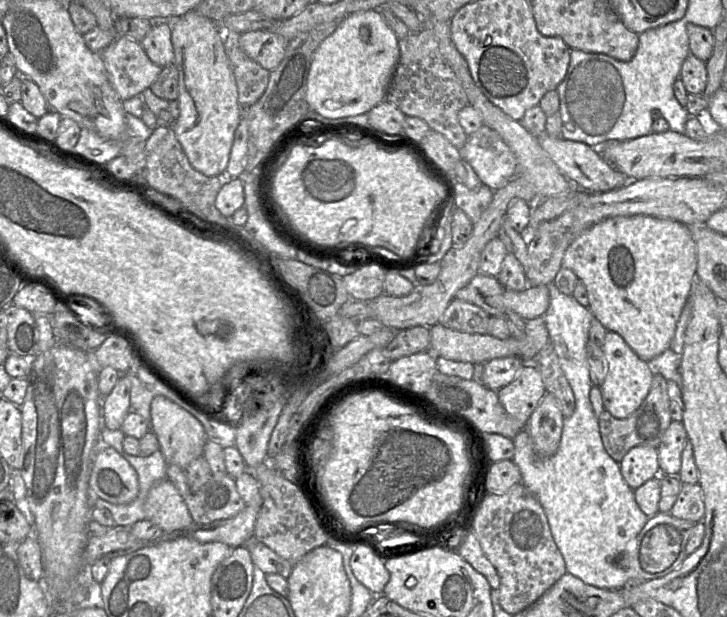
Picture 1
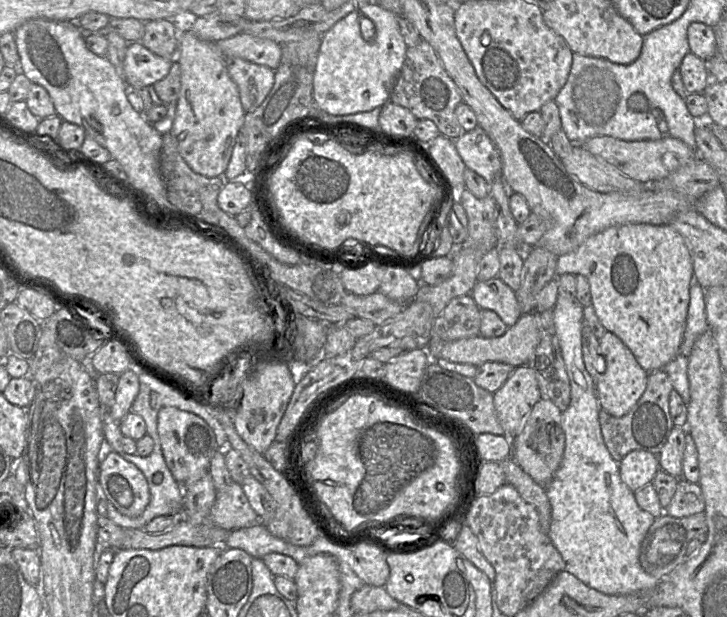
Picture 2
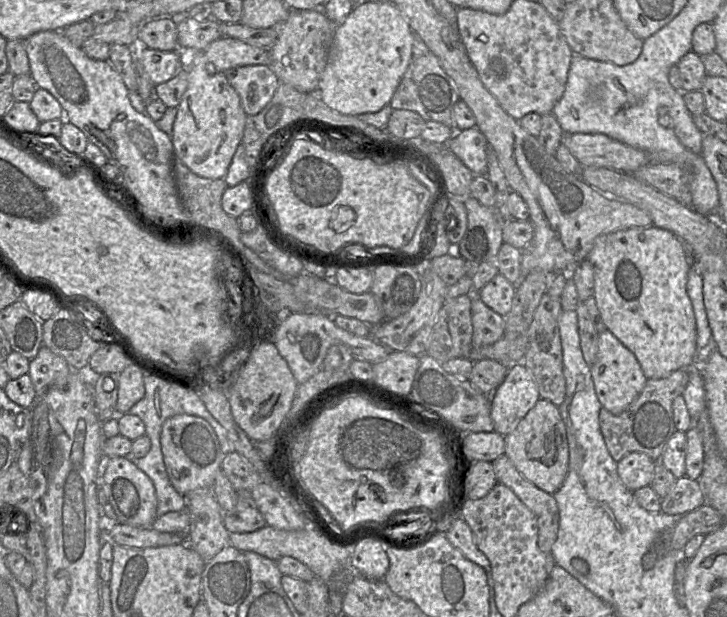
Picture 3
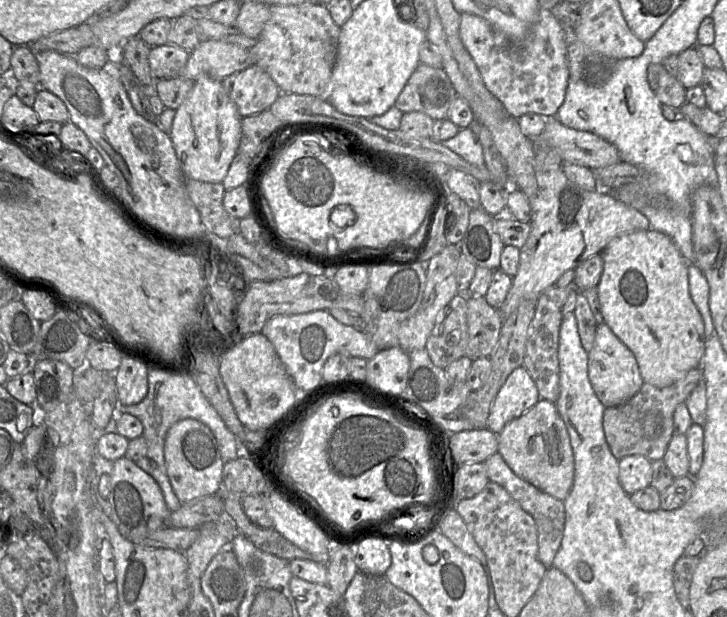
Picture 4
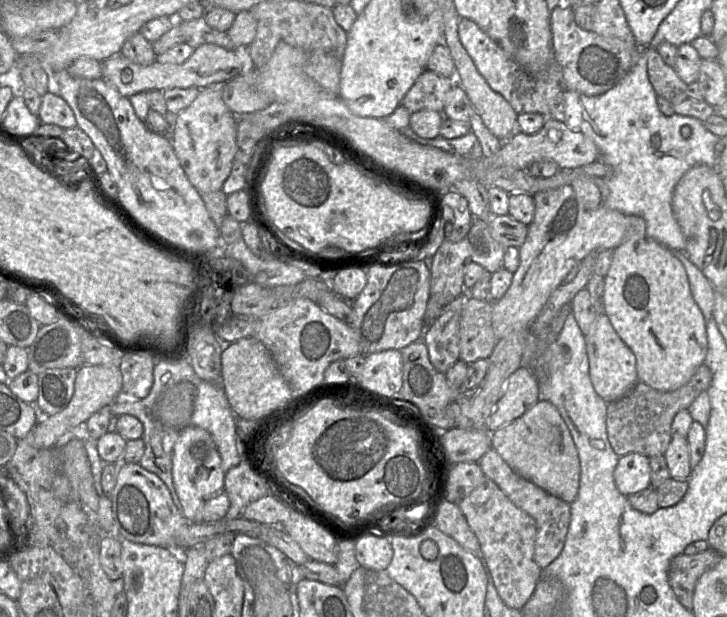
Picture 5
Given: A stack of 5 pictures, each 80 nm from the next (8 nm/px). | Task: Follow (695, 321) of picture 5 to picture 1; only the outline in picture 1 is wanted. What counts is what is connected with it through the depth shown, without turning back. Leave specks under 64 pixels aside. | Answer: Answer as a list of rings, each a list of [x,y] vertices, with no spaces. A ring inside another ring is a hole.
[[[646,215],[616,216],[607,218],[575,236],[565,252],[562,267],[572,270],[579,280],[584,283],[589,298],[588,308],[595,318],[597,318],[608,331],[613,331],[621,335],[641,359],[650,362],[664,351],[670,349],[677,322],[689,300],[693,282],[695,283],[696,281],[697,248],[688,225],[684,223]]]

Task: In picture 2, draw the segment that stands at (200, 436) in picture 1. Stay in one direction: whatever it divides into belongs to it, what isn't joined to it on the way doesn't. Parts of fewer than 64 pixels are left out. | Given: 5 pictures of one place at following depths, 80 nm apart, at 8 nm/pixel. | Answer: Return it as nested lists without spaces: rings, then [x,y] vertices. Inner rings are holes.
[[[166,406],[158,412],[157,430],[165,462],[180,485],[192,484],[208,473],[210,461],[219,446],[213,430],[201,417]]]

